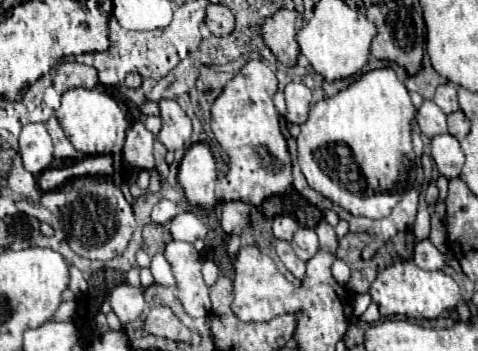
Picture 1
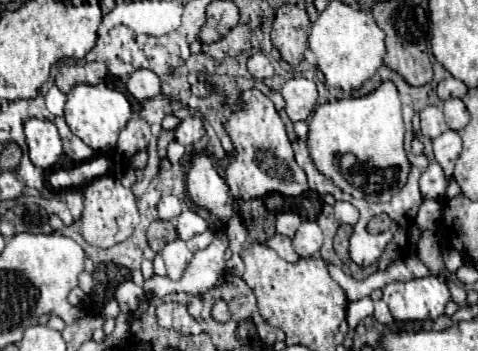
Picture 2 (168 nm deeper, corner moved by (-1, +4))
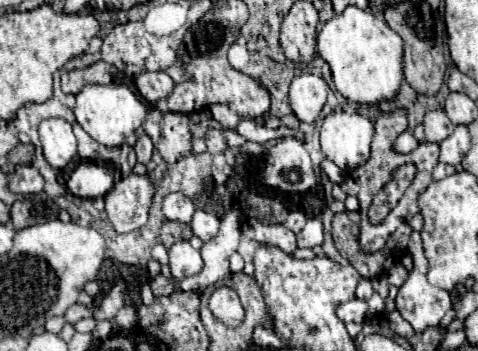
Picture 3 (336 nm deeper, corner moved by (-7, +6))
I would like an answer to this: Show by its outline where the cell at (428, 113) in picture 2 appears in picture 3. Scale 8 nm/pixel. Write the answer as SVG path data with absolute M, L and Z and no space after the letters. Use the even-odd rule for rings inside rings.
M430 110L424 116L424 132L428 142L440 142L454 132L454 124L448 120L444 110Z

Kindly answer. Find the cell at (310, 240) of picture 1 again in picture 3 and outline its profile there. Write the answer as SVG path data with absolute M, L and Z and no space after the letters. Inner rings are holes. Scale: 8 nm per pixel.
M310 218L298 232L298 248L316 248L324 242L324 228L318 218Z

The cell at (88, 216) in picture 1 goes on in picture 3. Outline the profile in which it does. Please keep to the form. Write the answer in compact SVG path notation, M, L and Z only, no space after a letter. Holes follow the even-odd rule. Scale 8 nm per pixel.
M130 174L112 186L104 196L106 220L112 230L126 234L142 228L148 222L148 208L152 204L152 182L148 176Z

